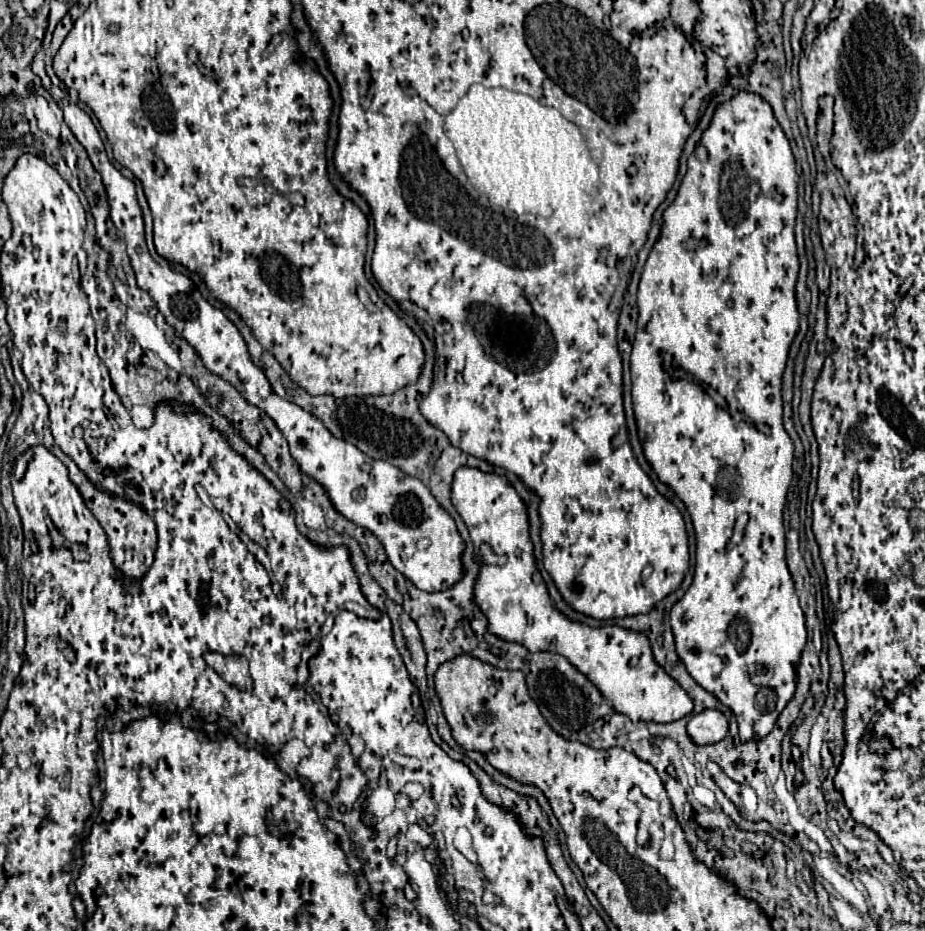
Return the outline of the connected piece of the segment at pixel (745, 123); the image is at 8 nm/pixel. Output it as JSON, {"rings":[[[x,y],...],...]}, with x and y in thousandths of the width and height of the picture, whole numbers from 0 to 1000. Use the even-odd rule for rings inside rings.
{"rings":[[[800,98],[796,104],[791,104],[787,111],[774,117],[772,128],[768,136],[761,141],[750,169],[744,173],[744,186],[735,199],[729,218],[718,227],[716,252],[709,259],[696,285],[696,293],[690,308],[692,340],[690,340],[690,356],[681,381],[681,403],[683,403],[683,435],[690,454],[690,465],[696,474],[696,489],[705,499],[707,508],[711,510],[711,515],[720,519],[739,538],[752,570],[752,611],[750,611],[748,628],[724,656],[724,671],[731,686],[731,701],[742,714],[746,727],[765,744],[770,744],[781,757],[791,762],[798,774],[798,787],[802,796],[826,794],[835,785],[841,768],[858,749],[861,714],[871,693],[869,658],[863,650],[858,624],[854,620],[848,598],[850,579],[848,579],[848,560],[845,560],[852,523],[856,519],[858,478],[852,465],[848,463],[844,414],[852,377],[863,358],[863,347],[865,347],[865,336],[861,332],[861,319],[858,319],[863,289],[865,282],[863,282],[861,259],[858,259],[858,166],[845,136],[841,134],[841,130],[832,119],[832,113],[826,106],[819,106],[819,102]],[[802,551],[809,551],[809,562],[802,581],[798,585],[789,585],[794,562]],[[819,712],[828,712],[837,719],[837,727],[830,734],[830,764],[819,764],[817,747],[822,738],[811,731],[811,725]]]}

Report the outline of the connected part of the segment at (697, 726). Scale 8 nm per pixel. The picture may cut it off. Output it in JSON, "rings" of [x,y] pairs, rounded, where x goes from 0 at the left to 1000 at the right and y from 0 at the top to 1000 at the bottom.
{"rings":[[[759,764],[744,774],[744,789],[752,800],[776,798],[787,787],[787,774],[778,764]]]}

